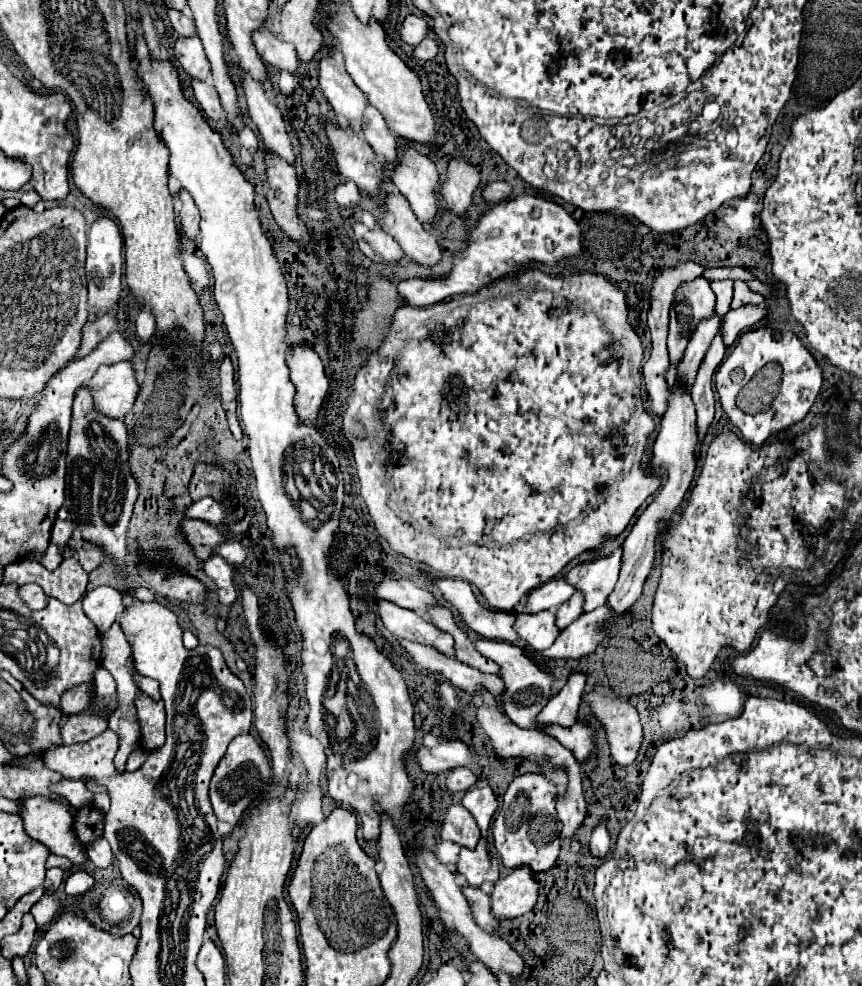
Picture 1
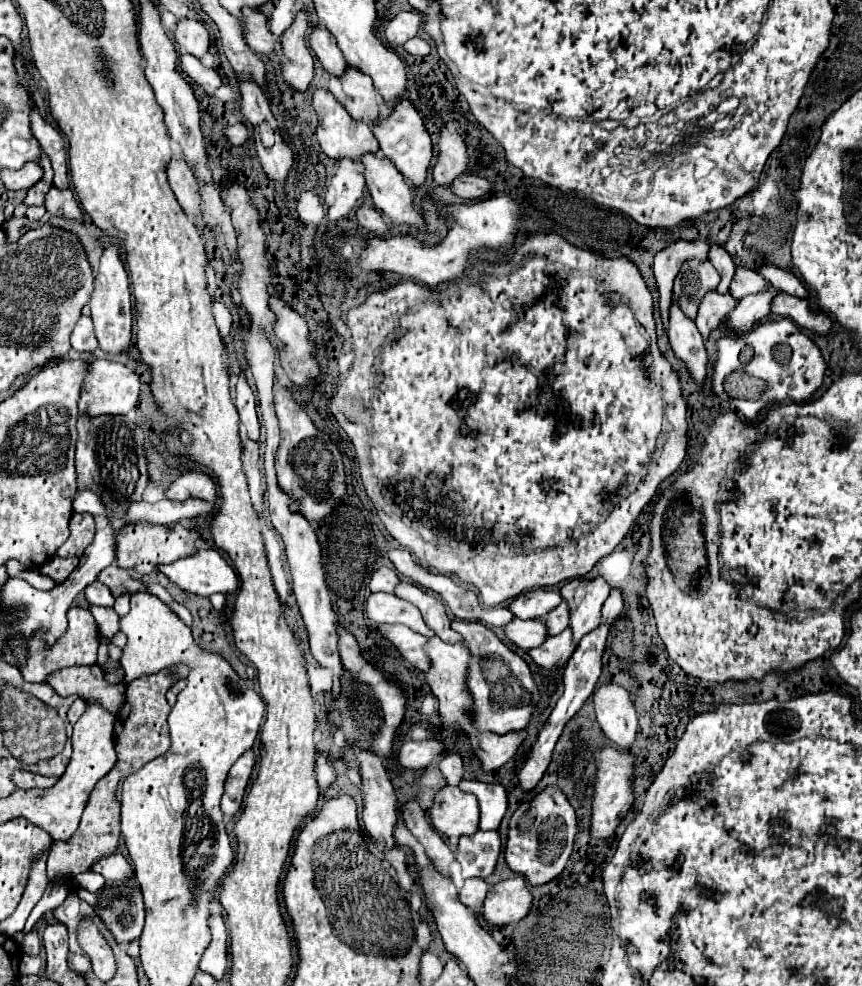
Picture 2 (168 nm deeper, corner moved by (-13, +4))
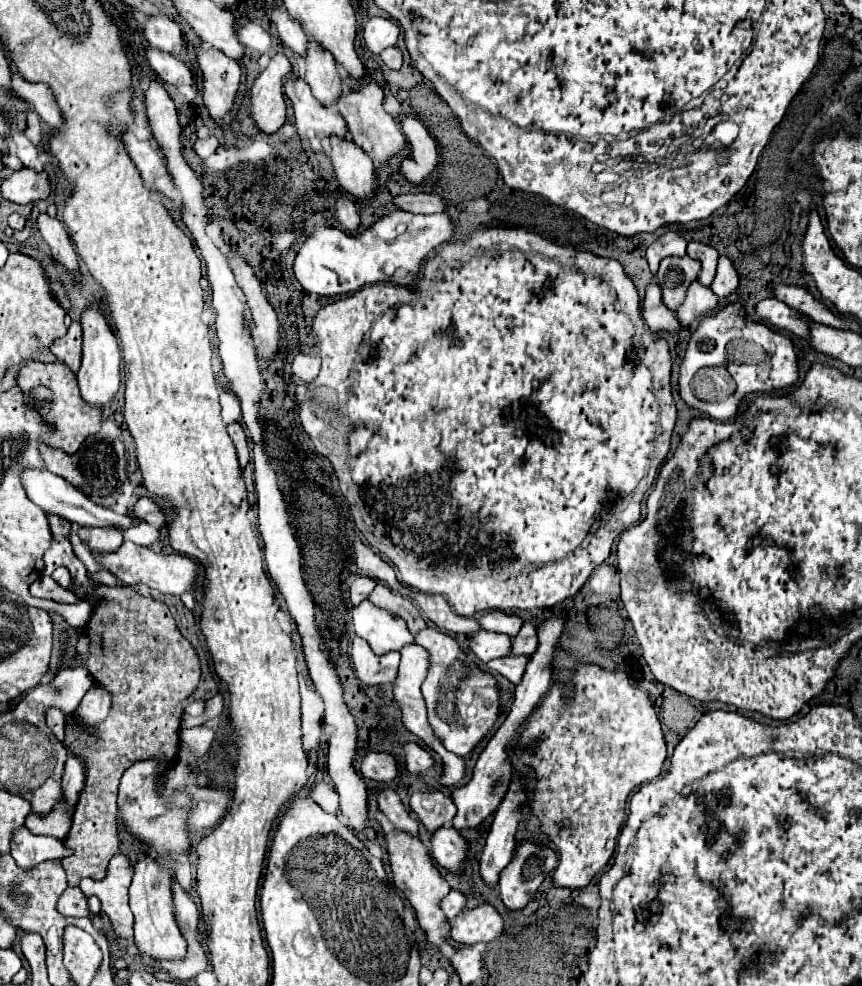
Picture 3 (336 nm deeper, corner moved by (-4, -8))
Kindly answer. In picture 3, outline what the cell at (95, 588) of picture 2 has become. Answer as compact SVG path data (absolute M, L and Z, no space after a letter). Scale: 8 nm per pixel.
M40 576L36 582L32 582L30 594L36 598L50 598L50 600L62 602L62 604L76 604L78 602L78 598L70 590L62 588L50 576Z

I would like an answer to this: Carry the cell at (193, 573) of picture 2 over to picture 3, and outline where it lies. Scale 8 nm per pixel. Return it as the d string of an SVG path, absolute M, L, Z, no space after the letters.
M122 542L122 546L116 552L108 554L92 554L98 564L102 564L106 570L110 570L122 584L126 586L138 586L146 584L148 588L160 590L164 594L184 594L194 588L194 580L198 576L198 564L182 554L156 554L150 548L138 546L134 542Z

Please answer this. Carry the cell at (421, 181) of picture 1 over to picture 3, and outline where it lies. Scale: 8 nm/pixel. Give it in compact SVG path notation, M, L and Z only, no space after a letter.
M364 82L358 88L344 90L342 96L338 98L338 112L344 116L352 140L358 146L362 146L362 150L376 162L386 162L408 148L396 118L392 118L382 108L382 102L384 102L384 92L376 82Z

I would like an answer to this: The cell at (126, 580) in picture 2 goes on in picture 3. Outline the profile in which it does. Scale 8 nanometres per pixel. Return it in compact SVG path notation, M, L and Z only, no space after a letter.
M59 567L52 573L52 578L58 582L62 587L66 589L72 588L74 584L72 583L70 573L67 568Z

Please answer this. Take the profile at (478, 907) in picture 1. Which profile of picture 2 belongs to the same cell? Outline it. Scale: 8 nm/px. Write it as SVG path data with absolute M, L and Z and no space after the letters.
M469 878L469 880L463 882L463 888L459 890L459 898L465 906L469 906L473 910L475 916L479 916L487 892L489 892L489 884L485 880Z

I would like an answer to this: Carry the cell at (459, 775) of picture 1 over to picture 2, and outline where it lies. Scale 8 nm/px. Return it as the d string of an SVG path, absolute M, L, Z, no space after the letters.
M449 752L449 754L439 762L439 768L441 768L443 776L447 778L447 782L449 782L451 786L459 786L459 782L461 782L463 776L465 776L463 758L461 758L461 754L457 754L457 752Z

